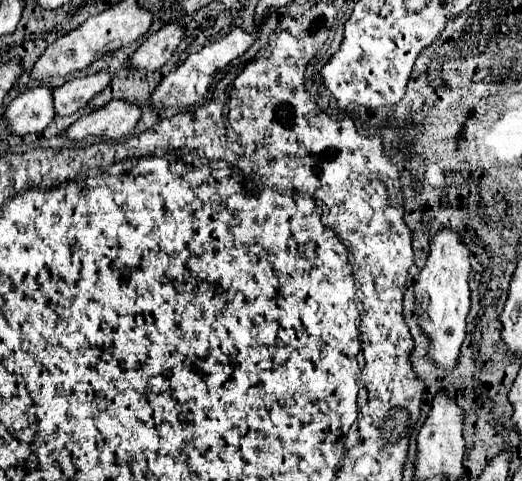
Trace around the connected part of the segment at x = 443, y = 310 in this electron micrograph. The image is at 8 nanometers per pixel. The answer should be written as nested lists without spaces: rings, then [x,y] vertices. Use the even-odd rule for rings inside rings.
[[[440,228],[430,240],[430,254],[426,266],[420,272],[420,278],[414,286],[416,292],[416,310],[420,316],[422,330],[430,336],[430,358],[442,368],[452,370],[458,362],[460,346],[466,334],[466,316],[470,312],[470,250],[462,244],[462,238],[452,228]]]

